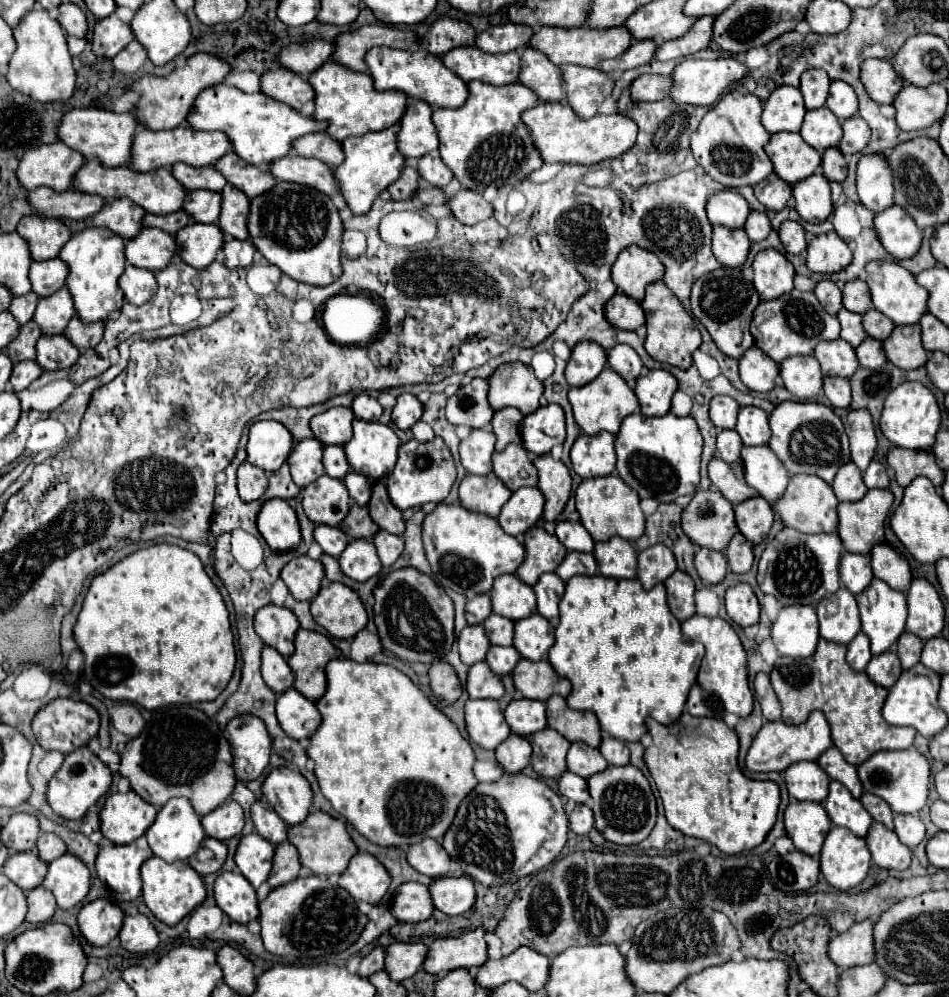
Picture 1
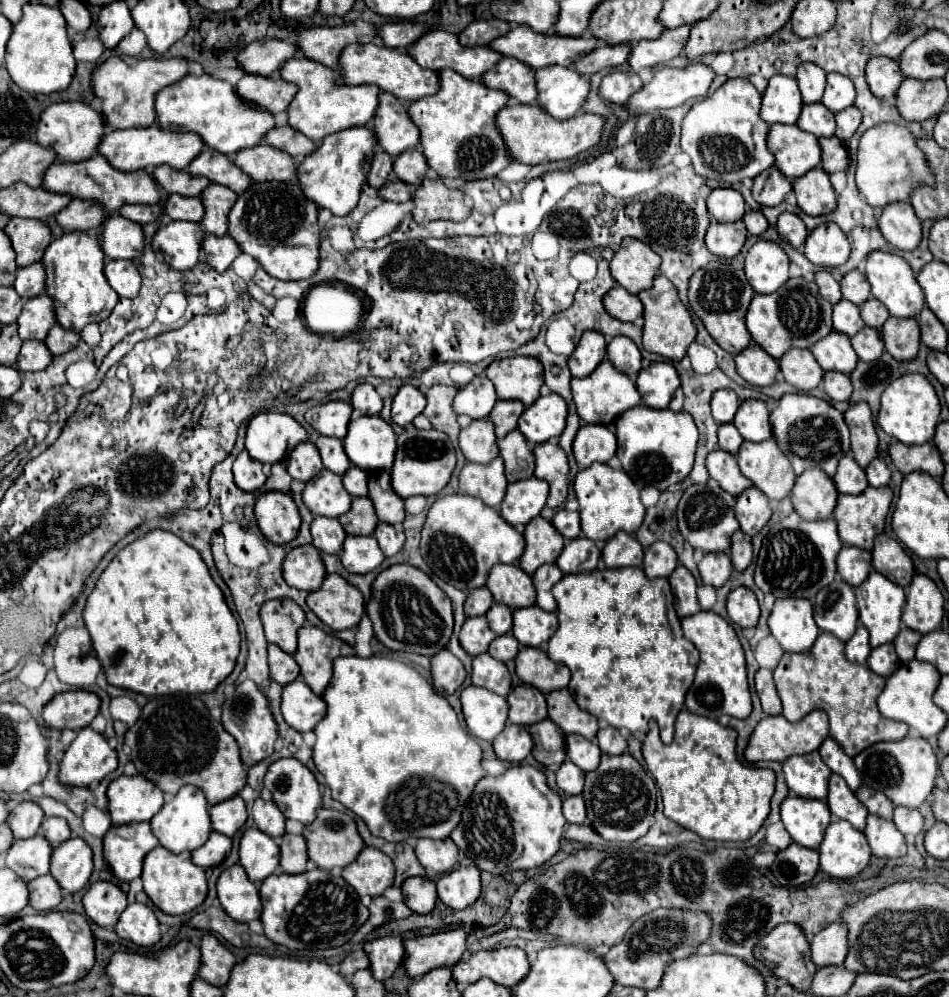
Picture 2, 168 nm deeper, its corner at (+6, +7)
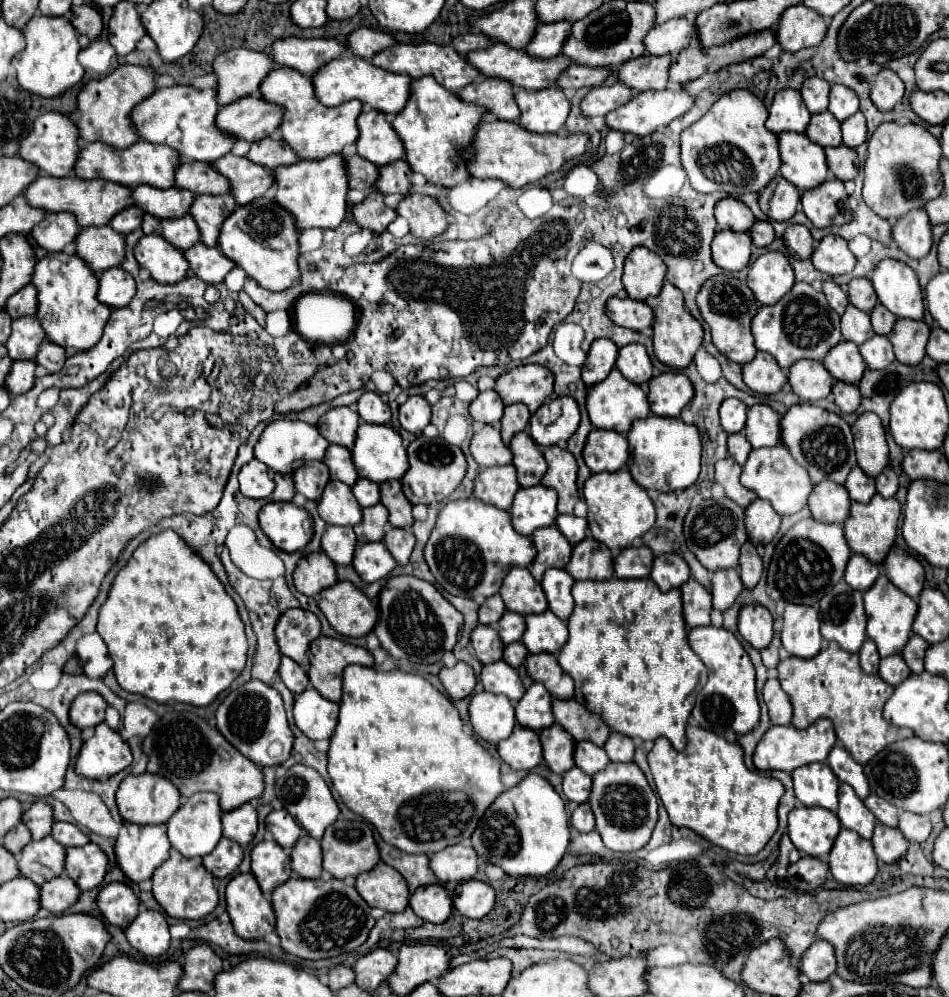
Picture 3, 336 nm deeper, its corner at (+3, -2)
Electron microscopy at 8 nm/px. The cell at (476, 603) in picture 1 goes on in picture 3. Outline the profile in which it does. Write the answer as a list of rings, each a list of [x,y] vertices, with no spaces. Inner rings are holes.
[[[492,595],[488,597],[480,609],[478,609],[478,621],[484,625],[496,625],[498,619],[504,615],[504,601],[500,595]]]

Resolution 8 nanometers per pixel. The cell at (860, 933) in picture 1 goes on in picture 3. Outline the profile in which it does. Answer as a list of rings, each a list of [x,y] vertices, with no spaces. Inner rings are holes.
[[[816,941],[804,955],[800,971],[810,981],[828,981],[830,975],[836,973],[836,955],[828,941]]]

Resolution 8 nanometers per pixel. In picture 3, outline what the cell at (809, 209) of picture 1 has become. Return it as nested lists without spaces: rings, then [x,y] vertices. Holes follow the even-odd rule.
[[[828,179],[818,187],[804,191],[802,207],[814,227],[844,225],[852,219],[852,209],[848,213],[848,195],[844,191],[844,183],[838,179]]]

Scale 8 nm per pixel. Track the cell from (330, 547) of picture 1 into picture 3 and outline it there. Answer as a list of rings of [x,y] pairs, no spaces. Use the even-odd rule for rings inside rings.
[[[328,525],[322,535],[322,549],[336,565],[350,565],[356,547],[356,535],[352,527]]]

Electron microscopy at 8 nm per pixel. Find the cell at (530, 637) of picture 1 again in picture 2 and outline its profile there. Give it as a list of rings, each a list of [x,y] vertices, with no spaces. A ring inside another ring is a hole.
[[[537,604],[513,610],[513,636],[523,646],[541,646],[557,630],[557,614],[545,612]]]

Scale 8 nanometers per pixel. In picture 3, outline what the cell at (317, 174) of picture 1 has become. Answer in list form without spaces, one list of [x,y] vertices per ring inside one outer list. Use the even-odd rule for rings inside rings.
[[[228,153],[220,157],[220,161],[216,161],[214,167],[220,173],[224,173],[224,177],[230,179],[230,185],[232,185],[230,193],[236,197],[240,205],[246,205],[252,199],[264,197],[272,193],[276,187],[272,173],[266,167],[248,161],[248,157],[238,157]]]

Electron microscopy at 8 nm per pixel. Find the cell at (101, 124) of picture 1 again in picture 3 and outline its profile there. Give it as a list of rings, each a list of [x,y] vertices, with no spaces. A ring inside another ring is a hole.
[[[44,113],[34,121],[34,127],[30,131],[30,135],[22,141],[20,145],[20,157],[38,165],[42,169],[42,173],[52,175],[52,177],[68,177],[74,175],[74,167],[76,167],[76,157],[80,153],[80,145],[78,145],[78,133],[76,133],[76,123],[72,119],[68,119],[62,113]]]

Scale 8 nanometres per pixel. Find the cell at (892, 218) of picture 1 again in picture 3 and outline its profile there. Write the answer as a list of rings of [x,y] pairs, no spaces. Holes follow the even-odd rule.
[[[912,209],[892,225],[892,241],[912,259],[922,259],[932,247],[932,225],[924,209]]]

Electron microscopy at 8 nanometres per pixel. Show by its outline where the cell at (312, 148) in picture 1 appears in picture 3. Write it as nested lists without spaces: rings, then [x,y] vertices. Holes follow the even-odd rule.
[[[272,137],[254,141],[246,157],[258,165],[264,165],[270,171],[274,171],[280,165],[292,165],[298,161],[298,157],[296,157],[296,153],[292,153],[290,145],[284,145],[284,141],[272,139]]]

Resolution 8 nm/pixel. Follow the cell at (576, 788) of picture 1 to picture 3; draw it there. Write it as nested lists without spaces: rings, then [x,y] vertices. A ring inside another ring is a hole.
[[[572,767],[568,773],[564,773],[564,795],[574,803],[586,803],[590,795],[592,777],[580,771],[578,767]]]

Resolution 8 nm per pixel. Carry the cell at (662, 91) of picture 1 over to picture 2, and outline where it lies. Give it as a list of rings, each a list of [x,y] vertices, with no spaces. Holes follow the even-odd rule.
[[[611,72],[603,76],[599,86],[599,96],[605,102],[613,104],[625,104],[625,100],[631,96],[631,92],[637,92],[641,88],[641,78],[633,72]]]

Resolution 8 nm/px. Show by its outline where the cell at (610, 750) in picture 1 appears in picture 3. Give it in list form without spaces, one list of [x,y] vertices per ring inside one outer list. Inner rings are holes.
[[[610,733],[608,741],[604,743],[604,751],[608,753],[610,761],[628,763],[634,757],[634,741],[622,733]]]

